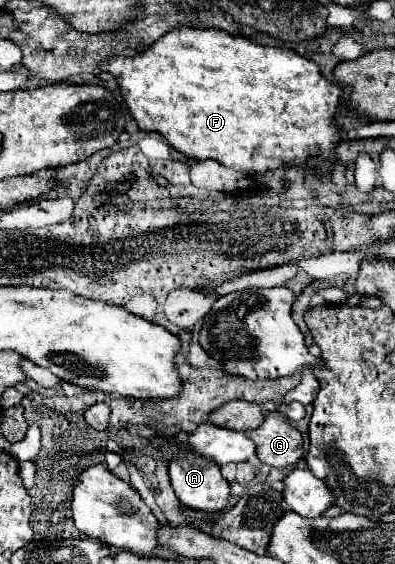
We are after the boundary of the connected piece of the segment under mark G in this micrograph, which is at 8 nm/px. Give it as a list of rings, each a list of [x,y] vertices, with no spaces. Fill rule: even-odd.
[[[269,412],[265,422],[257,430],[249,430],[247,436],[255,442],[257,456],[267,466],[293,468],[303,462],[303,436],[279,412]]]

